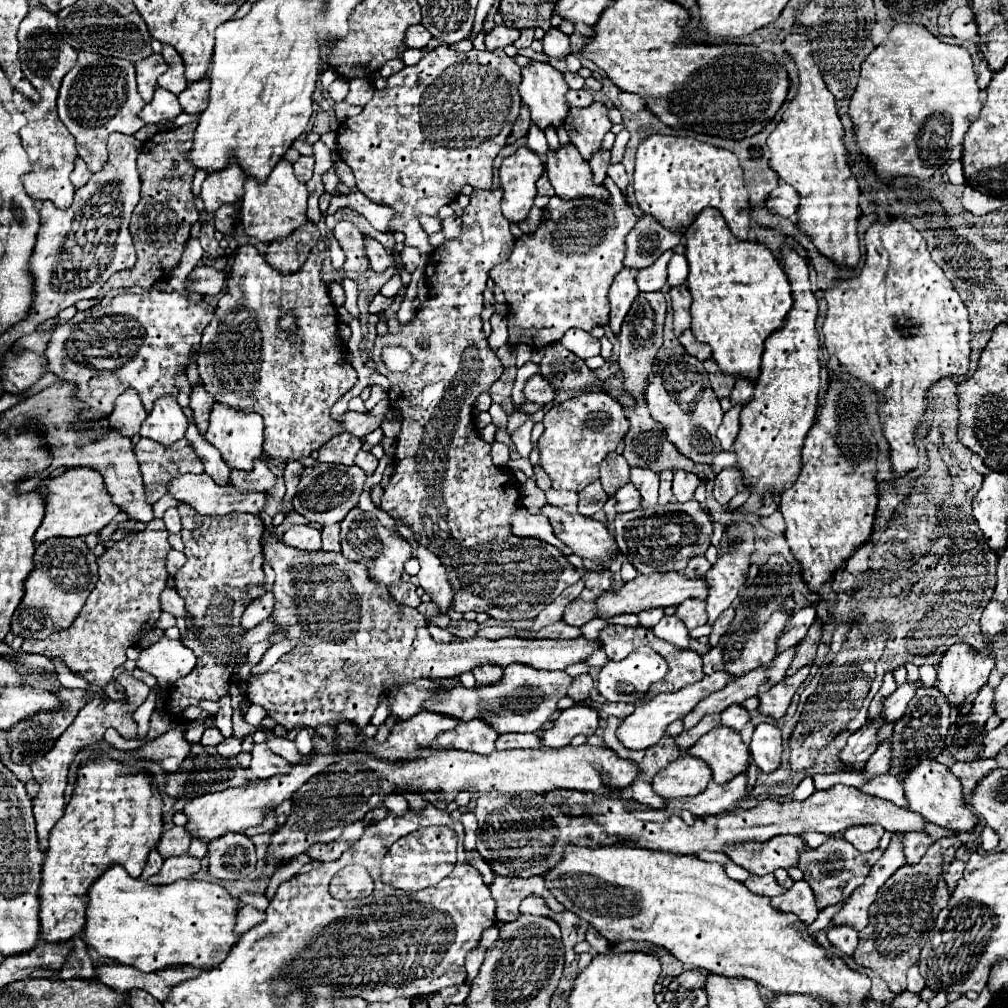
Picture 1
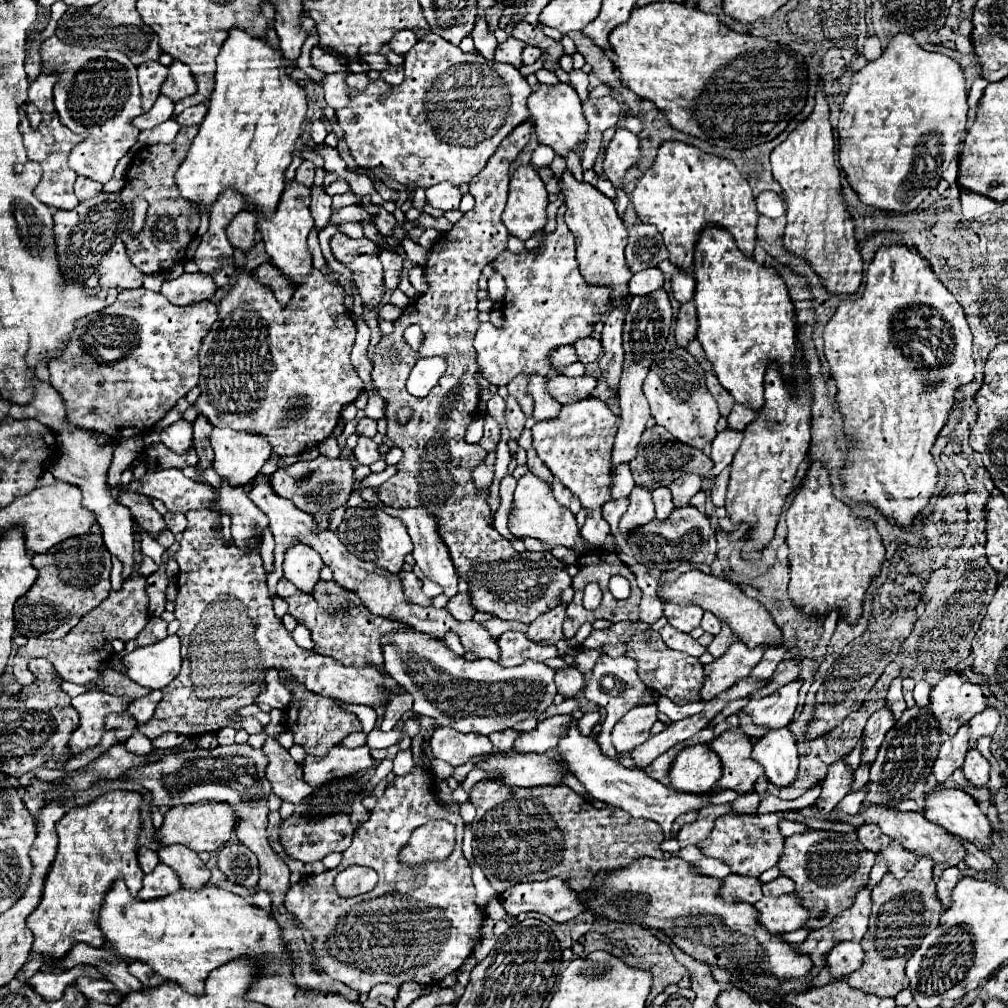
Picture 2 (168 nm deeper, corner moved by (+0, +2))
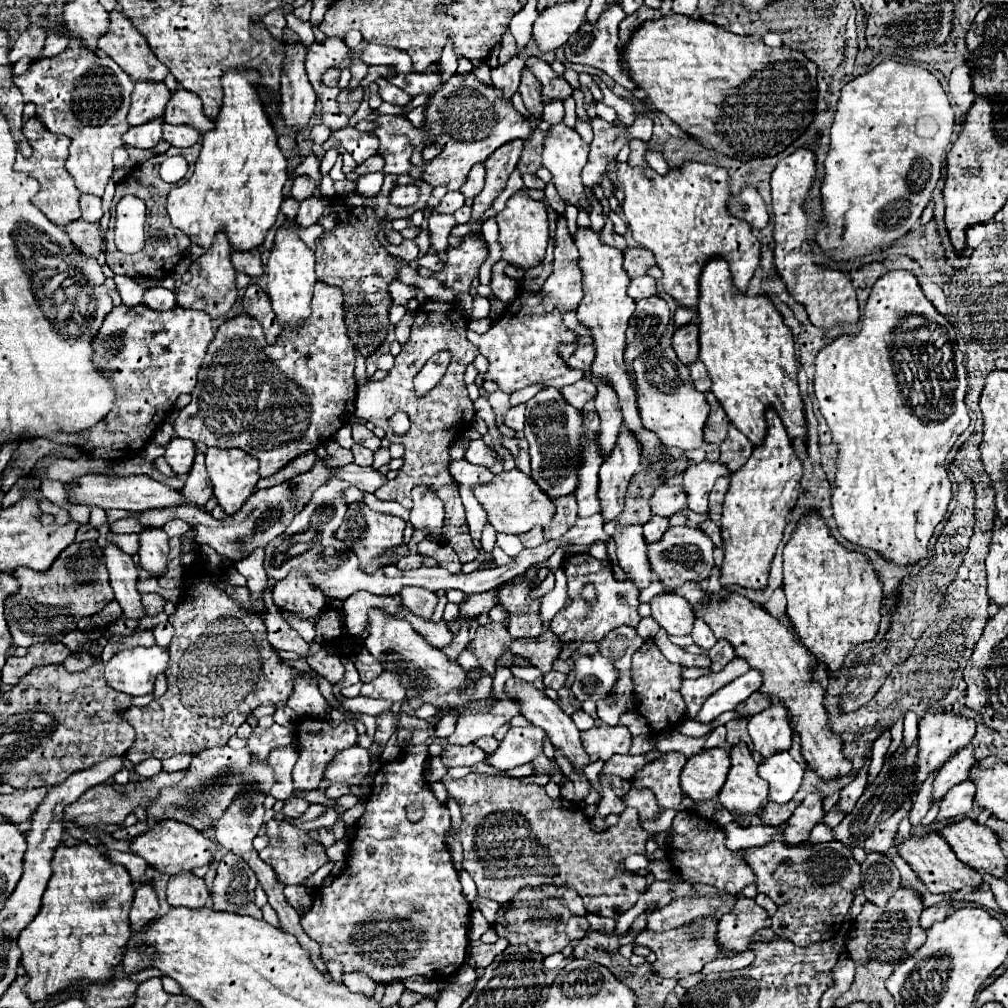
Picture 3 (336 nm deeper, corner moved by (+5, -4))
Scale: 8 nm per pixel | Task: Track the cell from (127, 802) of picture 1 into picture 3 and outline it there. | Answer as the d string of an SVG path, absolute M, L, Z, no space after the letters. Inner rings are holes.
M86 841L76 845L60 843L54 849L52 859L52 877L48 881L46 893L42 897L42 907L38 915L30 921L26 929L22 929L18 937L18 945L22 949L22 967L30 981L26 983L26 993L30 999L40 1001L48 999L50 995L68 989L74 981L88 981L88 983L104 983L110 981L110 967L118 965L124 957L124 947L130 941L132 927L128 921L128 911L132 907L134 887L130 873L126 867L112 863L108 855L102 851L102 845L90 845Z

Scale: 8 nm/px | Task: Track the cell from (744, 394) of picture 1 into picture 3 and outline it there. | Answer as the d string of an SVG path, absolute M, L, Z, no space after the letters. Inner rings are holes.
M730 425L728 437L724 439L724 443L720 443L720 461L726 463L730 471L736 471L736 467L740 467L752 453L752 447L752 441L734 425Z

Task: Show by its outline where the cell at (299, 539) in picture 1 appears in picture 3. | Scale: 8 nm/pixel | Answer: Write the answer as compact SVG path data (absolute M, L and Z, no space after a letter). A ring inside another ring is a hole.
M290 571L288 577L276 583L272 593L276 607L298 613L304 619L312 619L326 605L320 587L312 585L304 571Z

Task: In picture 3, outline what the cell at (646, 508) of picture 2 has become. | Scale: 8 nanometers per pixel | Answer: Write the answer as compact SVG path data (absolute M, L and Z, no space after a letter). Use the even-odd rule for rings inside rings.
M642 525L618 527L614 541L618 547L618 565L634 579L638 589L648 587L652 581L652 571L646 563L646 541L642 535Z

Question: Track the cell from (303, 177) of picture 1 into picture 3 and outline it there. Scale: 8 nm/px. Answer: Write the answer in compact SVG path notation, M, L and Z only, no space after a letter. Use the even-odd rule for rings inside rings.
M298 175L298 177L294 179L294 185L292 185L292 197L298 199L298 201L308 199L308 197L312 197L314 189L316 189L316 183L314 183L310 177Z

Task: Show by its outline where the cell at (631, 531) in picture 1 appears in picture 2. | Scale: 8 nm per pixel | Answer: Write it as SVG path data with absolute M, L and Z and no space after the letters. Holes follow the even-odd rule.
M691 505L675 509L669 515L669 519L665 519L665 521L653 519L645 527L631 531L629 547L633 549L633 555L639 563L643 563L649 569L659 569L659 571L677 569L679 563L683 563L683 561L695 561L695 563L711 565L711 561L715 559L715 553L717 553L715 529L711 529L707 515L699 513Z

